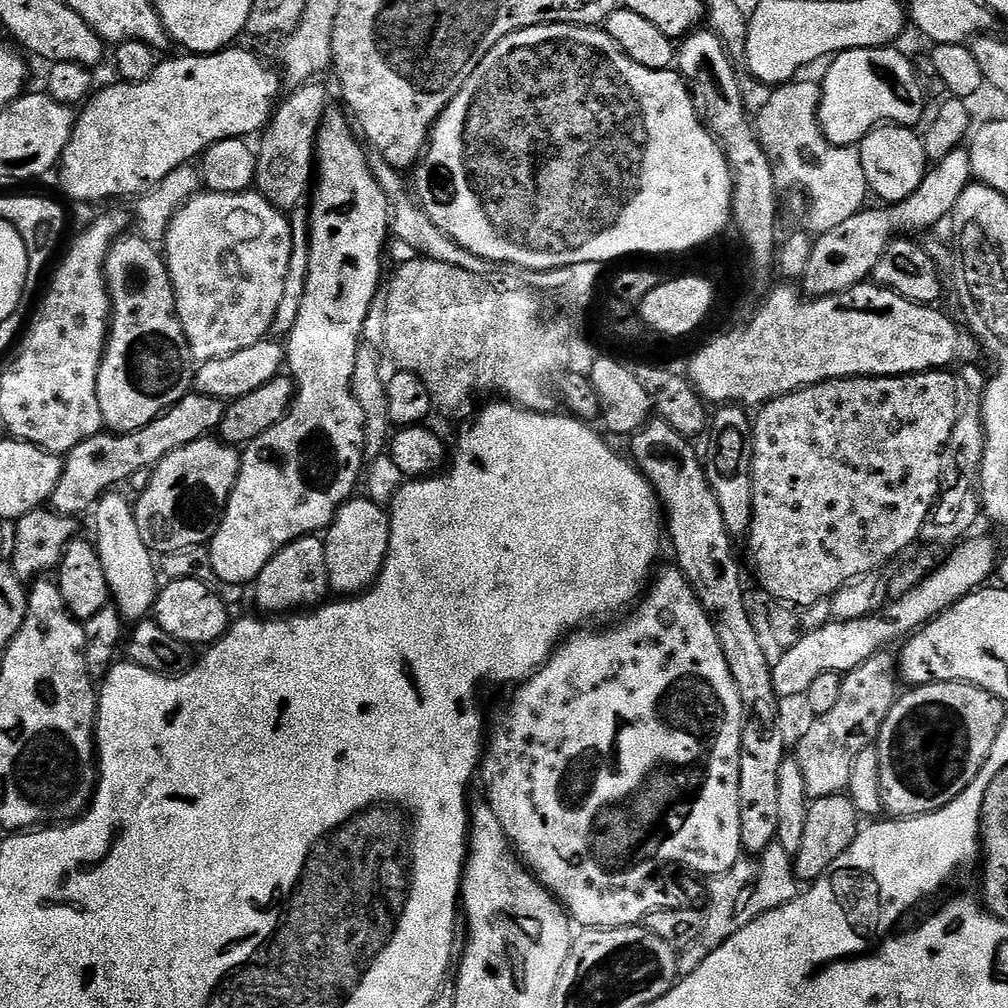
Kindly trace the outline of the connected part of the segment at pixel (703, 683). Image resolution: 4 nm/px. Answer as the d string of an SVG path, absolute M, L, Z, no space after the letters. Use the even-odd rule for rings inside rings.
M669 566L669 568L668 568L668 569L666 569L666 570L665 570L665 572L664 572L664 573L662 573L662 574L661 574L661 576L660 576L660 577L658 577L658 576L659 576L659 575L657 575L657 576L656 576L656 577L655 577L655 579L653 579L653 580L652 580L652 581L651 581L651 584L650 584L650 587L649 587L649 588L648 588L648 589L647 589L647 592L646 592L646 595L645 595L645 596L644 596L644 597L643 597L643 599L641 599L641 600L640 600L640 601L639 601L639 603L637 603L637 604L636 604L636 605L635 605L635 608L634 608L634 610L632 610L632 611L629 611L629 612L628 612L628 613L627 613L627 615L625 615L625 616L624 616L624 617L623 617L623 619L621 619L621 620L620 620L620 621L619 621L619 622L616 622L616 623L620 623L620 622L621 622L621 624L616 624L616 623L613 623L613 624L612 624L612 625L611 625L611 626L608 626L608 627L612 627L612 626L613 626L613 628L608 628L608 629L606 629L606 630L605 630L605 632L588 632L588 631L589 631L589 630L577 630L577 631L575 631L575 632L573 632L573 633L571 633L571 635L569 635L569 636L568 636L568 637L567 637L567 638L565 638L565 639L563 639L563 640L561 640L561 642L560 642L560 644L559 644L559 645L558 645L558 647L557 647L557 648L556 648L556 650L555 650L555 652L553 652L553 654L552 654L552 657L550 657L550 658L549 658L549 659L548 659L548 661L547 661L547 662L545 662L545 664L544 664L544 665L542 665L542 666L541 666L541 668L540 668L540 669L539 669L539 670L537 670L537 672L535 672L535 673L534 673L534 674L533 674L533 675L532 675L532 676L530 676L530 677L528 677L528 679L527 679L527 680L525 680L525 681L523 681L523 683L521 683L521 684L520 684L520 685L519 685L519 687L517 687L517 688L520 688L520 689L518 689L518 690L517 690L517 692L516 692L516 693L514 693L514 694L513 694L513 696L512 696L512 705L510 705L510 706L509 706L509 708L508 708L508 709L506 709L506 710L505 710L505 712L500 712L500 713L498 713L498 714L497 714L497 716L496 716L496 721L494 721L494 722L493 722L493 724L492 724L492 721L491 721L491 724L490 724L490 731L489 731L489 732L488 732L488 733L487 733L487 736L486 736L486 747L485 747L485 750L484 750L484 754L483 754L483 757L482 757L482 776L483 776L483 772L484 772L484 788L485 788L485 790L486 790L486 791L488 791L488 796L486 796L486 803L488 803L488 805L490 805L490 806L491 806L491 808L492 808L492 809L493 809L493 810L494 810L494 814L495 814L495 816L497 816L497 817L498 817L498 822L502 822L502 830L503 830L503 831L504 831L504 832L505 832L505 834L506 834L506 835L508 835L508 838L509 838L509 840L511 840L511 841L512 841L512 846L513 846L513 848L515 848L515 850L516 850L516 855L517 855L517 856L519 856L519 857L520 857L520 859L521 859L521 861L523 861L523 863L524 863L524 864L525 864L525 865L526 865L526 867L527 867L527 869L528 869L528 871L529 871L529 872L531 872L531 873L532 873L532 875L533 875L533 876L535 876L535 877L536 877L536 879L537 879L537 880L539 880L539 882L540 882L540 885L542 885L542 887L544 887L544 888L547 888L547 889L548 889L548 891L549 891L549 892L551 892L551 893L552 893L552 895L553 895L553 896L555 896L555 897L556 897L556 899L557 899L557 900L559 900L559 901L560 901L560 903L561 903L561 905L562 905L562 907L563 907L563 909L564 909L564 911L565 911L565 912L567 912L567 913L568 913L568 915L569 915L569 917L571 917L571 919L572 919L572 920L573 920L573 921L575 921L575 923L576 923L576 924L577 924L577 925L579 925L579 924L578 924L578 923L580 923L580 924L581 924L581 925L580 925L580 926L579 926L579 927L580 927L580 928L581 928L581 929L584 929L584 930L603 930L603 929L606 929L606 928L631 928L631 927L633 927L633 926L636 926L636 925L639 925L639 924L640 924L640 923L641 923L641 921L643 921L643 919L644 919L644 917L645 917L645 915L646 915L646 909L648 909L648 910L649 910L649 909L650 909L650 908L651 908L651 906L653 906L653 905L657 905L657 903L658 903L658 902L662 902L662 895L661 895L661 892L659 892L659 891L658 891L658 885L656 885L656 884L654 884L654 883L652 883L652 881L651 881L651 880L652 880L652 877L653 877L653 876L654 876L654 871L653 871L653 868L656 868L656 867L658 867L658 866L659 866L659 865L663 865L663 864L665 864L665 862L667 862L667 861L672 861L672 868L676 868L676 864L680 864L680 868L684 868L684 864L688 864L688 868L692 868L692 864L697 864L697 865L699 865L699 868L701 868L701 869L704 869L704 871L705 871L705 872L716 872L716 871L719 871L719 872L721 872L721 873L725 873L725 872L728 872L728 871L729 871L729 870L730 870L730 869L731 869L731 868L732 868L732 867L733 867L733 866L734 866L734 864L735 864L735 863L736 863L736 862L738 862L738 860L739 860L739 859L740 859L740 857L741 857L741 856L742 856L742 849L741 849L741 846L740 846L740 819L739 819L739 818L738 818L738 770L739 770L739 769L740 769L740 747L741 747L741 746L742 746L742 726L743 726L743 725L744 725L744 707L743 707L743 706L742 706L742 698L741 698L741 697L740 697L740 695L739 695L739 694L738 694L738 686L737 686L737 685L736 685L736 683L735 683L735 682L734 682L734 674L730 674L730 666L729 666L729 665L728 665L728 663L727 663L727 662L726 662L726 654L722 654L722 646L721 646L721 645L720 645L720 643L719 643L719 642L718 642L718 634L717 634L717 633L716 633L716 631L715 631L715 630L714 630L714 626L713 626L713 625L712 625L712 623L711 623L711 622L710 622L710 618L709 618L709 617L708 617L708 615L707 615L707 614L706 614L706 610L705 610L705 609L704 609L704 607L702 607L702 606L701 606L701 604L700 604L700 603L699 603L699 602L698 602L698 598L697 598L697 597L696 597L696 595L695 595L695 594L694 594L694 590L693 590L693 589L692 589L692 587L691 587L691 586L690 586L690 582L689 582L689 581L688 581L688 580L687 580L687 578L685 578L685 577L684 577L684 575L683 575L683 574L682 574L682 573L680 573L680 570L679 570L679 568L677 568L677 567L675 567L675 566Z

